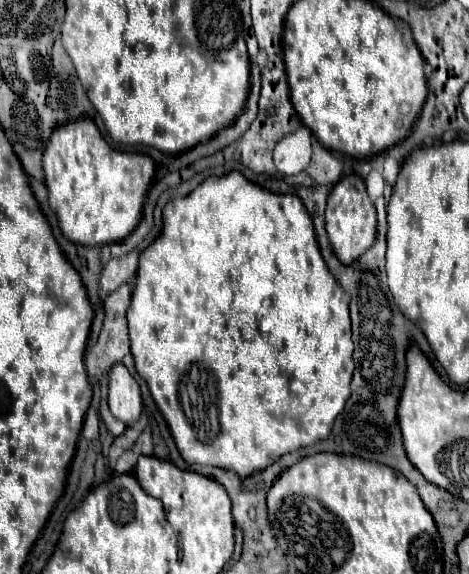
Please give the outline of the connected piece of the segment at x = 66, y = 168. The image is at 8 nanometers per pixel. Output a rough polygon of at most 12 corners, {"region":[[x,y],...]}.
{"region":[[92,120],[44,152],[64,236],[102,246],[142,218],[146,154],[112,150]]}

